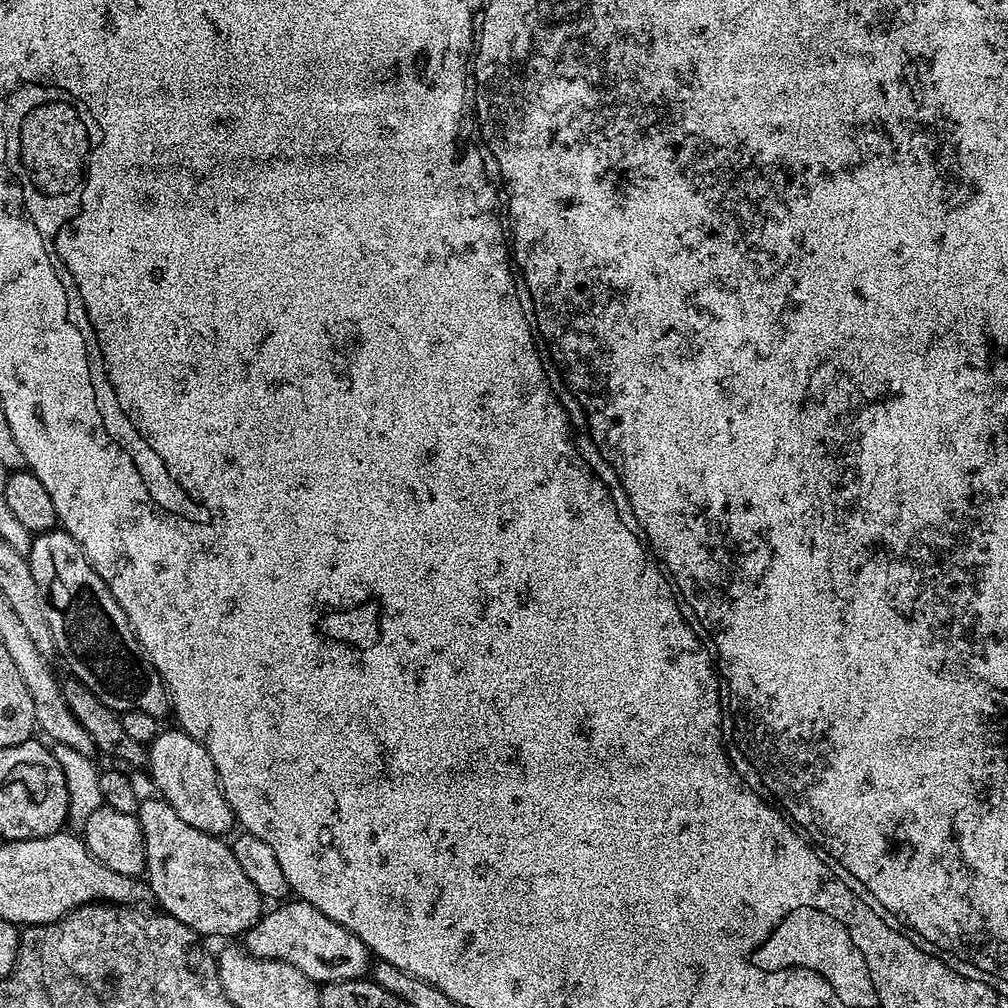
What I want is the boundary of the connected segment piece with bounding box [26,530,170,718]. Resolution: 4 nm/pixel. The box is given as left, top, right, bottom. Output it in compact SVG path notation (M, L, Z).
M63 530L41 532L33 539L26 555L30 562L30 571L34 573L38 586L44 591L44 599L48 602L48 621L54 634L56 652L64 655L64 660L72 671L69 673L75 679L81 680L88 691L104 703L109 712L123 714L130 710L143 710L144 713L154 714L158 718L169 715L168 687L142 650L122 606L114 598L114 594L110 594L106 582L102 582L102 578L94 571L73 536Z

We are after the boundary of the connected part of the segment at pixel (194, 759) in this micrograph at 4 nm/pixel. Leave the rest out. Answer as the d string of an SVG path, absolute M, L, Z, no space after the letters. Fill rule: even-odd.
M179 727L161 731L156 741L148 748L147 771L152 771L152 780L156 783L159 795L182 818L190 822L194 830L202 830L211 836L227 837L227 832L237 827L238 821L232 808L226 802L220 789L220 779L216 773L210 754L190 734L181 732Z

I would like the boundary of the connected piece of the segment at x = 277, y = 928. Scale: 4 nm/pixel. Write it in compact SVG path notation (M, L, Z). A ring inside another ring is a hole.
M299 898L289 899L273 908L276 909L273 912L265 911L255 926L243 933L243 947L251 955L263 960L281 960L290 966L298 966L298 970L302 970L306 978L321 985L332 984L335 980L358 980L369 971L368 947L350 930L326 918L322 910Z

